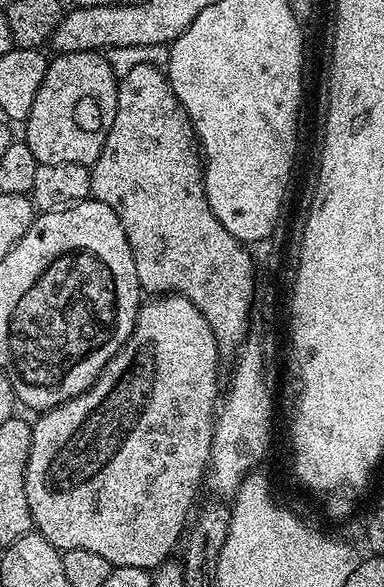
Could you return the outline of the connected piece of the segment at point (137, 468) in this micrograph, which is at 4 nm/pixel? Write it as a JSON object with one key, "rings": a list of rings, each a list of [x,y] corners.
{"rings":[[[160,294],[155,298],[148,298],[141,303],[136,313],[136,325],[132,336],[106,362],[106,366],[98,374],[98,378],[82,394],[62,402],[57,408],[50,408],[39,413],[40,416],[32,424],[30,438],[30,454],[26,462],[24,475],[24,489],[26,502],[30,506],[32,523],[35,531],[46,538],[61,553],[66,550],[91,550],[99,554],[118,568],[134,566],[135,568],[156,569],[159,564],[173,555],[176,543],[181,543],[189,523],[188,515],[192,512],[192,503],[196,500],[196,491],[202,488],[208,471],[210,446],[212,445],[212,430],[214,417],[218,412],[218,392],[216,396],[216,362],[222,358],[222,353],[216,347],[216,335],[210,330],[210,322],[202,318],[202,314],[184,296],[175,294]]]}

